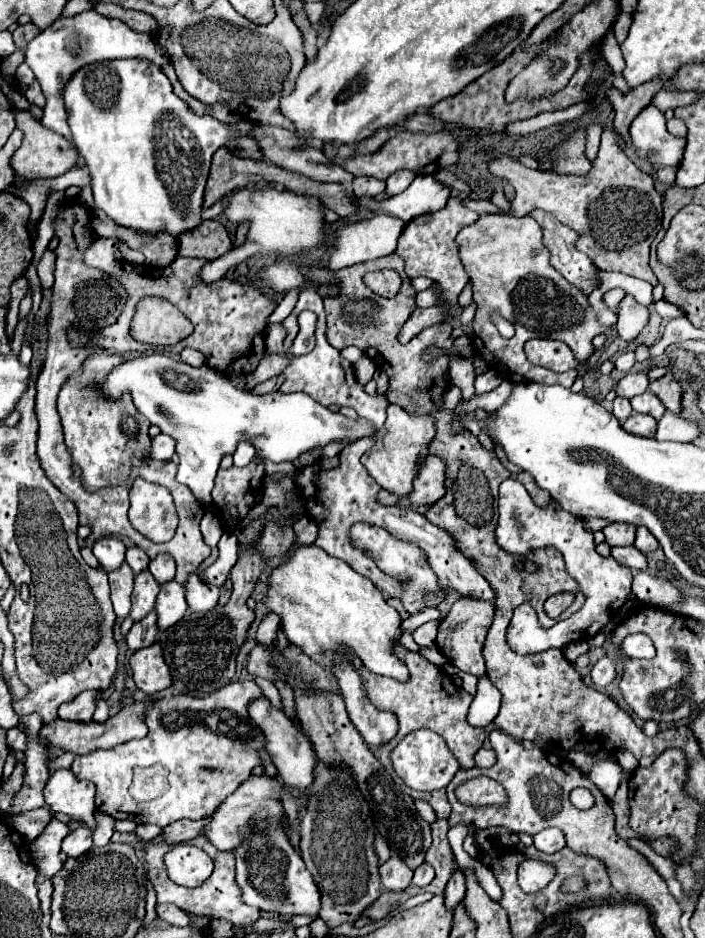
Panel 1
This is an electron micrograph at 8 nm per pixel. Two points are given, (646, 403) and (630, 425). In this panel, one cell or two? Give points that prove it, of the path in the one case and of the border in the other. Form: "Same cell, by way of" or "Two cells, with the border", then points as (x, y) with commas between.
Two cells, with the border (634, 412), (648, 414), (649, 416), (652, 416), (653, 418), (655, 418), (655, 420), (658, 421)

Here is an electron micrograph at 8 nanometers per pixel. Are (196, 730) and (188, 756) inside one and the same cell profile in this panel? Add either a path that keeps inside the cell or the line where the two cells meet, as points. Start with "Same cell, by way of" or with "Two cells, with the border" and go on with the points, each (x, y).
Same cell, by way of (184, 752)

